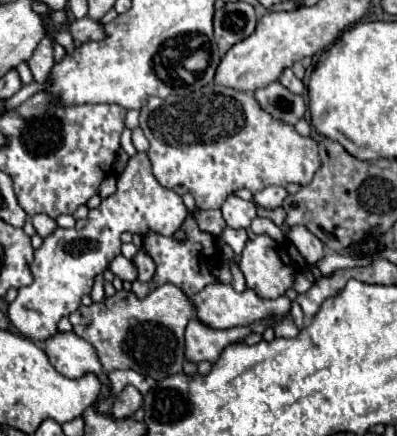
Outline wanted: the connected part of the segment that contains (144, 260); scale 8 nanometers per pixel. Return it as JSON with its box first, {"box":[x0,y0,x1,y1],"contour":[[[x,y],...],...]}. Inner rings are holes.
{"box":[134,250,156,282],"contour":[[[138,250],[134,262],[136,262],[136,268],[138,268],[138,280],[140,282],[150,282],[154,278],[154,272],[156,272],[154,260],[148,254],[144,254],[142,250]]]}

